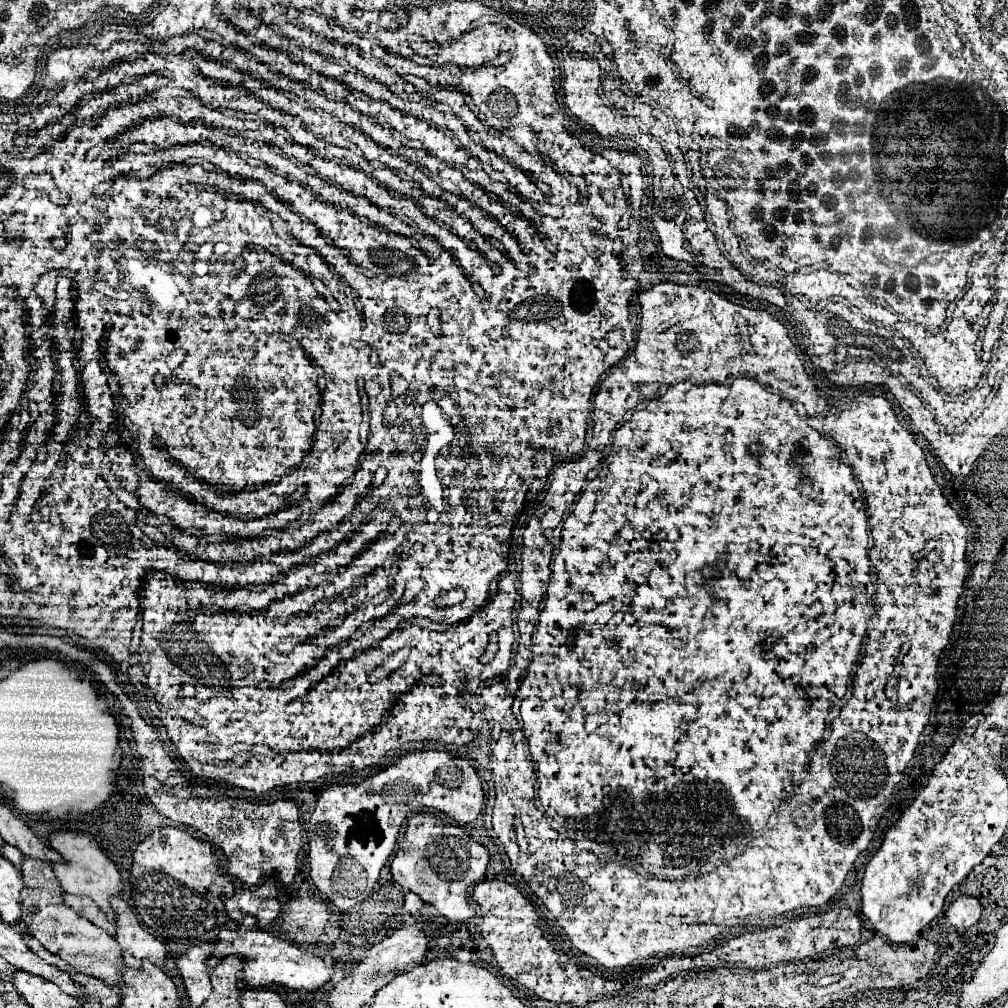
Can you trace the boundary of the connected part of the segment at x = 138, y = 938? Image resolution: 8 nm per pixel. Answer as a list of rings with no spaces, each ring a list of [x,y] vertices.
[[[112,897],[110,899],[112,909],[116,911],[116,941],[122,949],[122,957],[126,965],[140,969],[142,961],[148,959],[150,963],[162,967],[166,961],[166,949],[164,943],[152,937],[138,921],[138,917],[132,913],[132,909],[124,903],[124,899]]]

